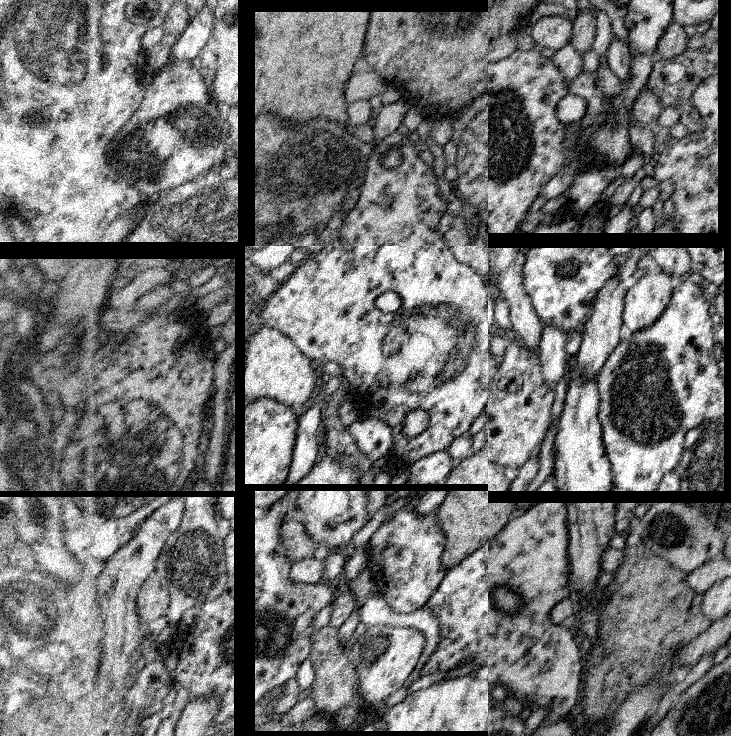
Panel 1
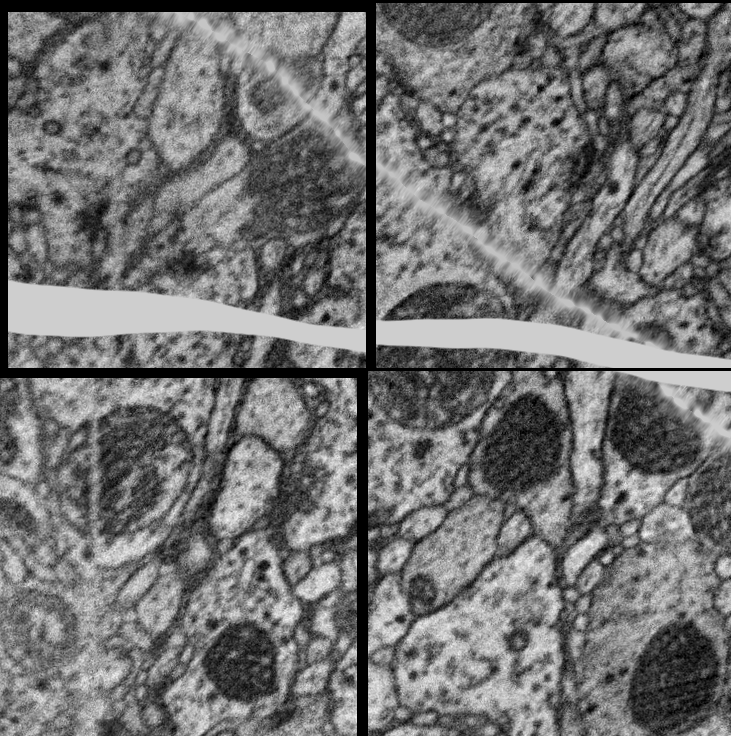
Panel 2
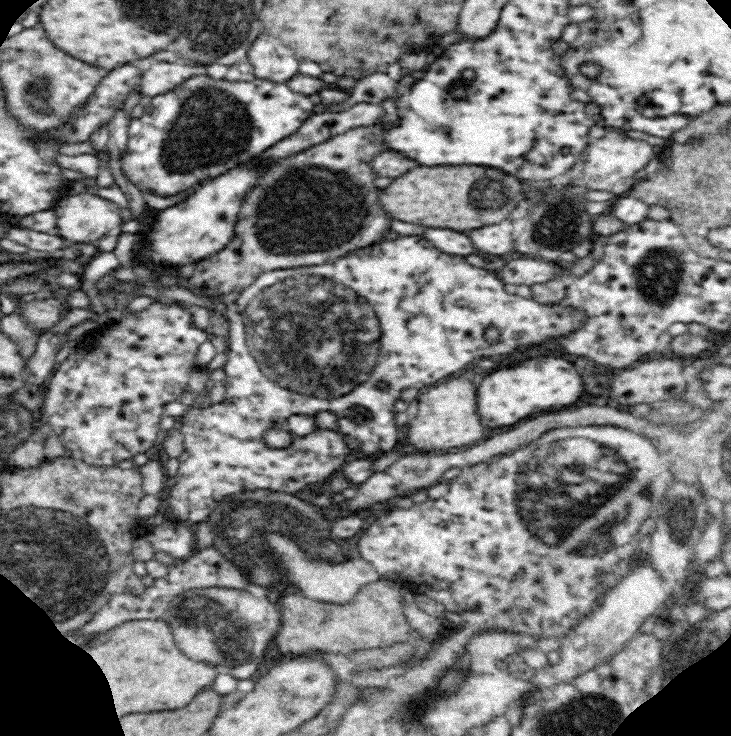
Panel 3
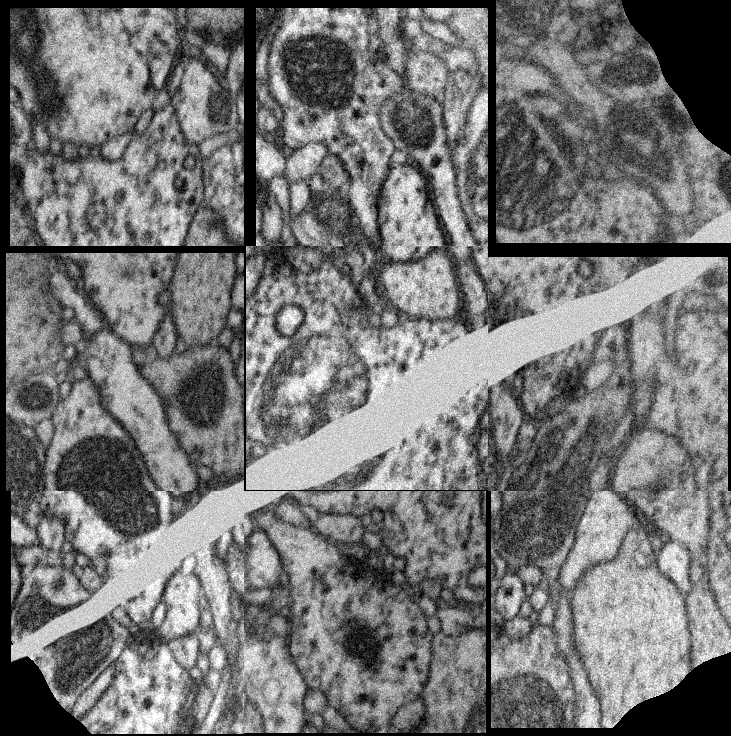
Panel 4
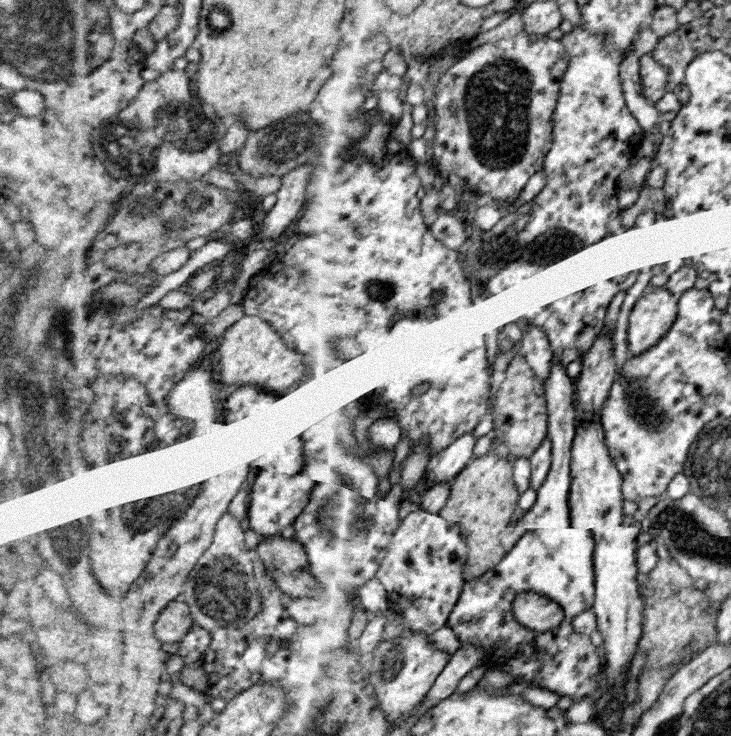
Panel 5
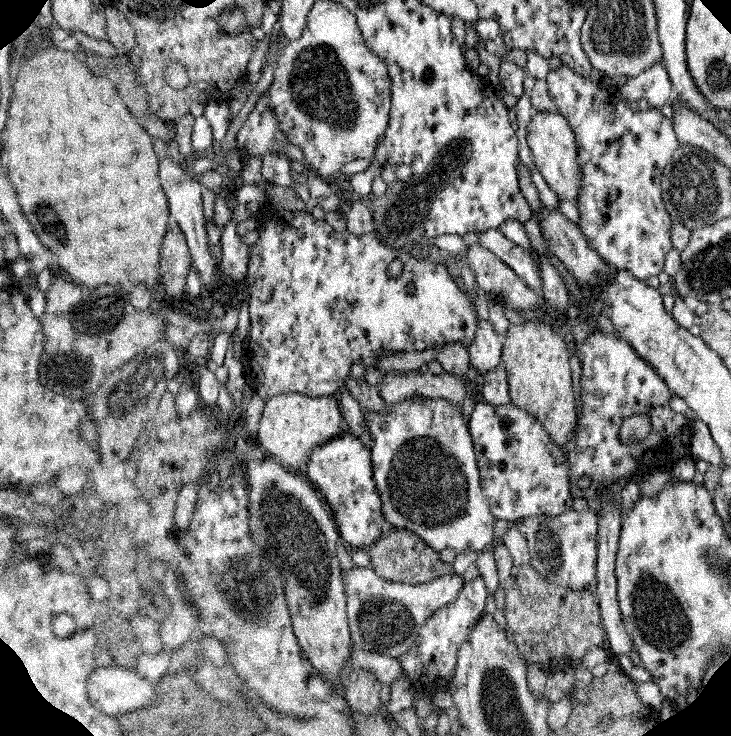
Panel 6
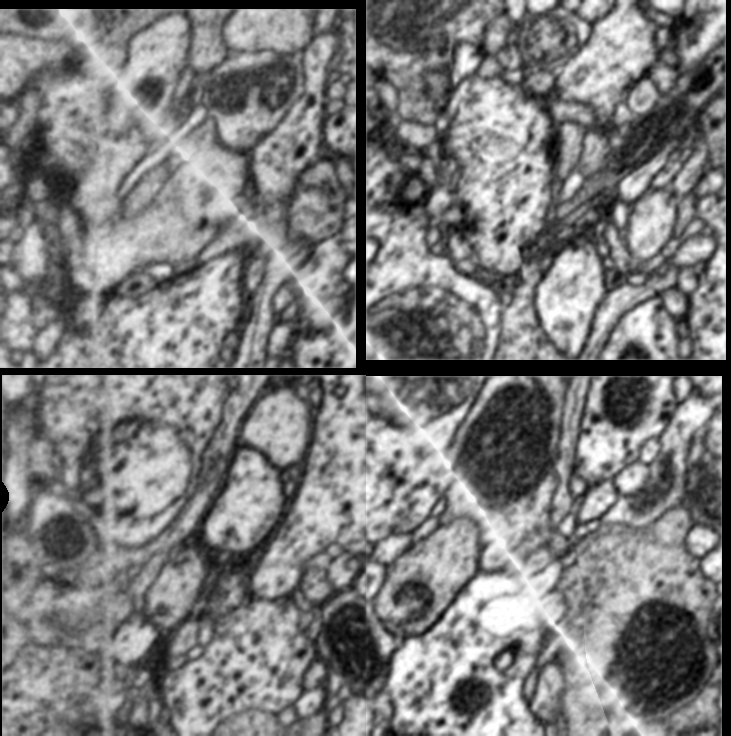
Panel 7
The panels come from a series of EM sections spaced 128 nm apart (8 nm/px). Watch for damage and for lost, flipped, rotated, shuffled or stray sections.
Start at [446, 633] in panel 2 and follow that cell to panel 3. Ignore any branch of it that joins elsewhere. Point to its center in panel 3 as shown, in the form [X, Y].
[520, 114]

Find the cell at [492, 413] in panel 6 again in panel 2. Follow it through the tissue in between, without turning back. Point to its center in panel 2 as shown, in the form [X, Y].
[390, 616]

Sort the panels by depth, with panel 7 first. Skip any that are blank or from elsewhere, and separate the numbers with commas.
7, 3, 2, 4, 1, 5, 6

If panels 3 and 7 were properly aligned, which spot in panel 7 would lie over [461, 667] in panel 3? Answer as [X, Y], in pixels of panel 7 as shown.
[74, 266]

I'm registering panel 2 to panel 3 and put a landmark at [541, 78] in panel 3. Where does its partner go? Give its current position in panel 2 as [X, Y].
[474, 712]

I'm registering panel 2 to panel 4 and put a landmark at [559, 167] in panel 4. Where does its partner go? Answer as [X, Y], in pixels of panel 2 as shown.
[98, 450]

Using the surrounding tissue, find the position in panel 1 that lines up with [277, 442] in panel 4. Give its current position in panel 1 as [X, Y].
[484, 323]

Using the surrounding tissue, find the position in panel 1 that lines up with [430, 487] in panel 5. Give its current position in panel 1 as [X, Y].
[433, 469]

